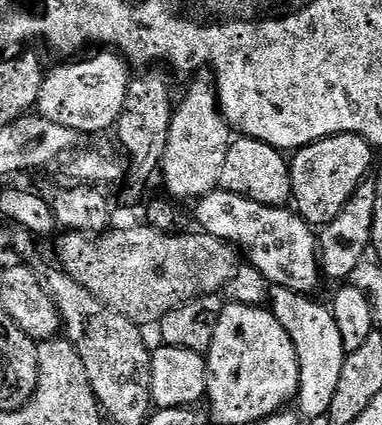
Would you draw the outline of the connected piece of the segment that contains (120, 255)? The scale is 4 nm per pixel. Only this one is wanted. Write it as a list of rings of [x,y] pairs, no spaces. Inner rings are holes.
[[[129,226],[126,230],[110,229],[100,236],[81,234],[77,230],[62,233],[57,242],[56,265],[64,270],[67,276],[77,281],[83,288],[91,292],[91,296],[101,301],[111,312],[119,312],[119,316],[127,316],[135,325],[142,328],[156,327],[175,308],[187,304],[196,298],[208,294],[221,294],[227,280],[235,276],[239,265],[239,250],[223,239],[204,232],[189,234],[165,234],[154,226]]]

